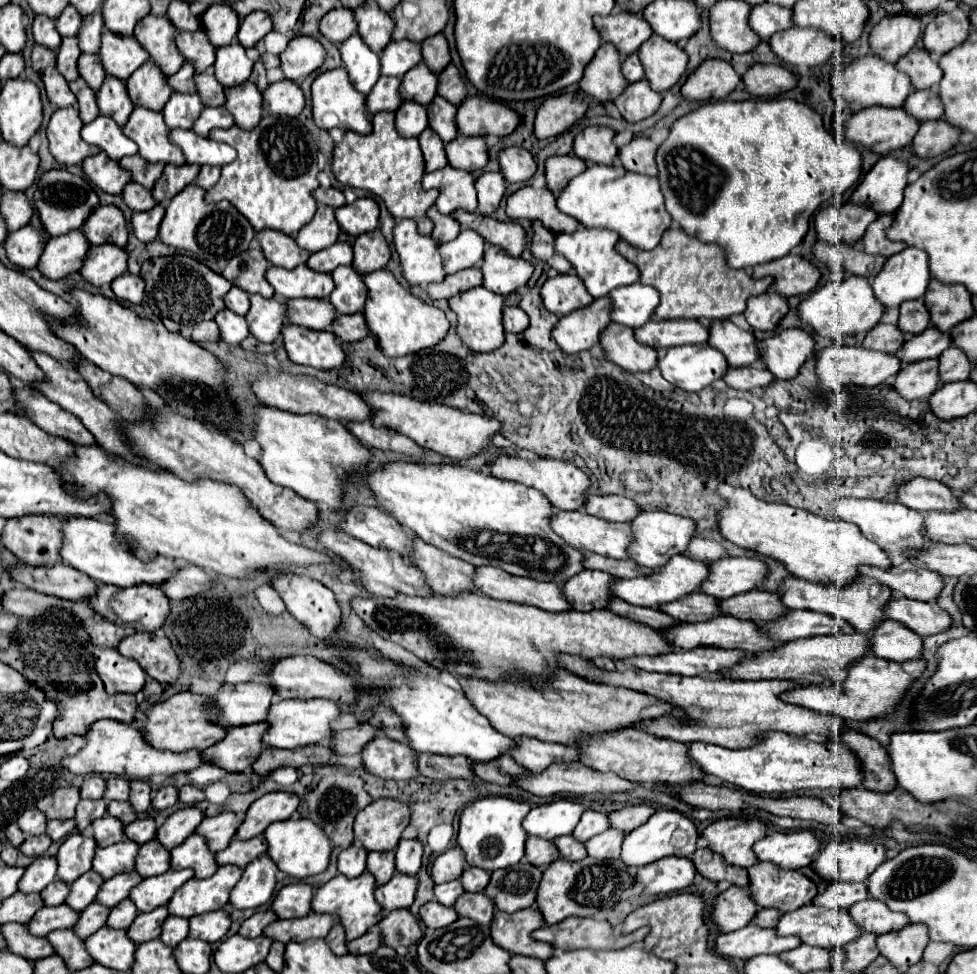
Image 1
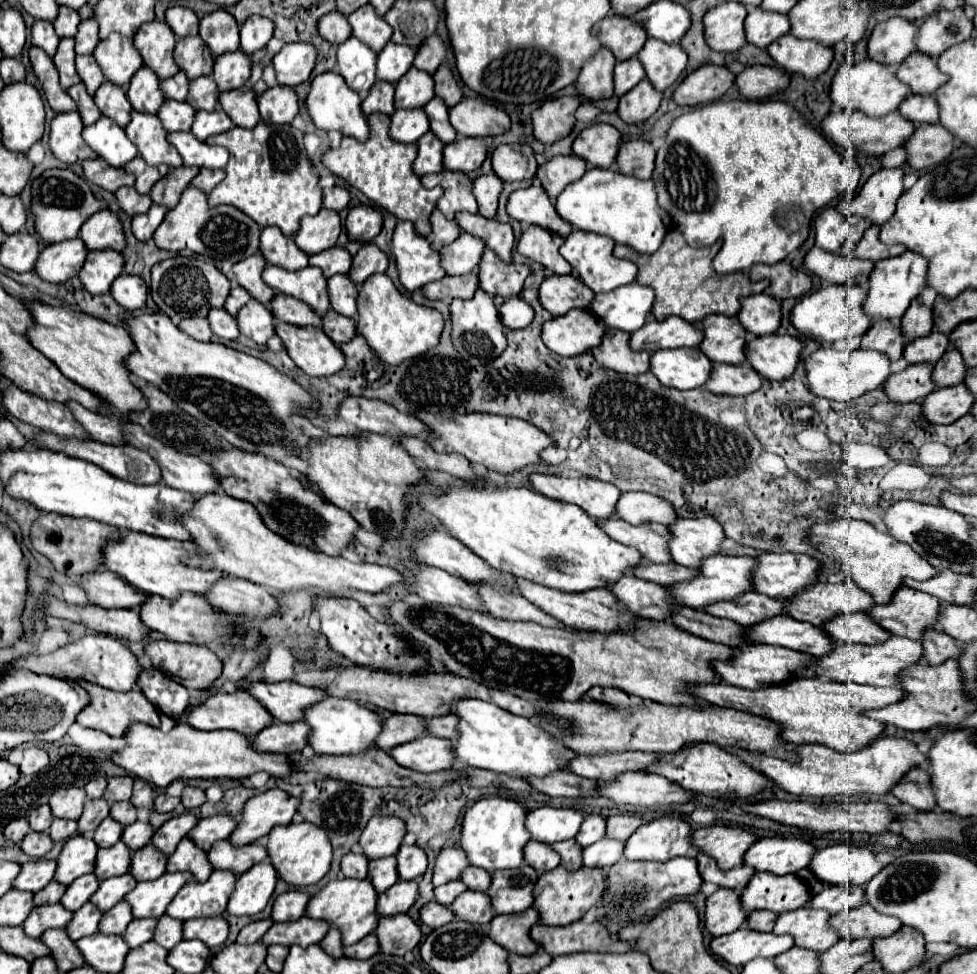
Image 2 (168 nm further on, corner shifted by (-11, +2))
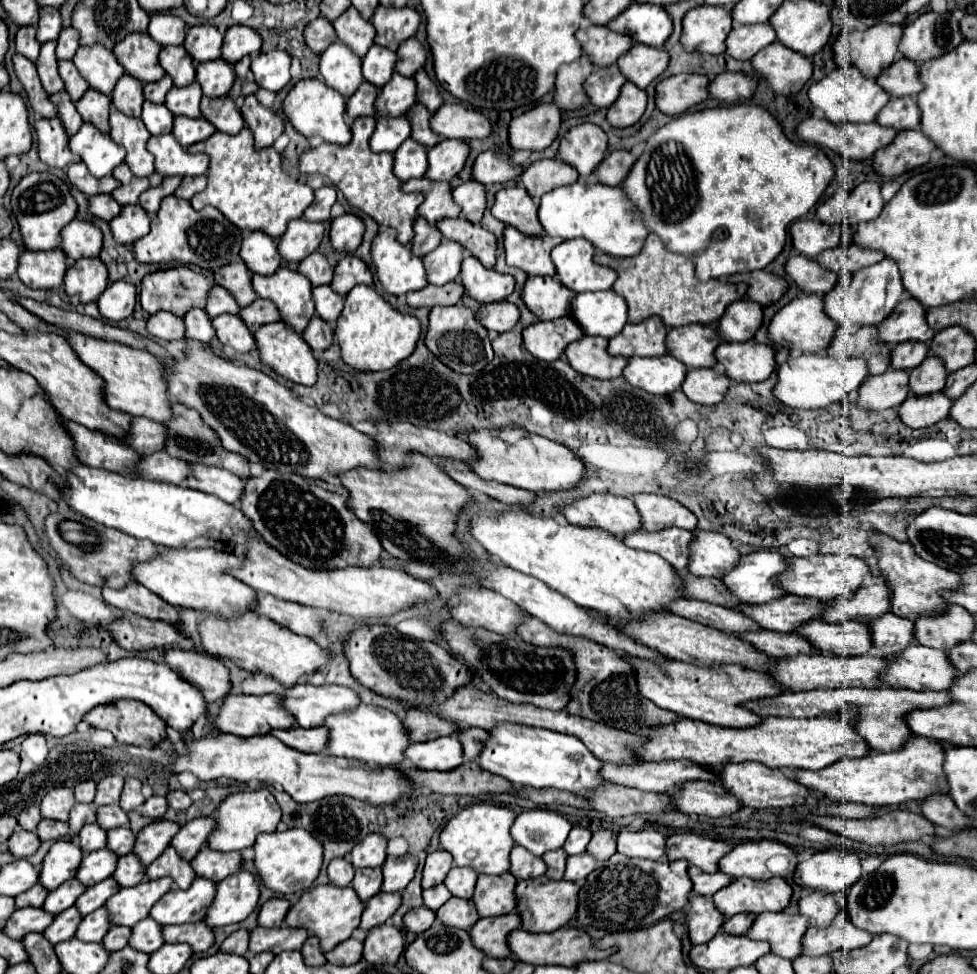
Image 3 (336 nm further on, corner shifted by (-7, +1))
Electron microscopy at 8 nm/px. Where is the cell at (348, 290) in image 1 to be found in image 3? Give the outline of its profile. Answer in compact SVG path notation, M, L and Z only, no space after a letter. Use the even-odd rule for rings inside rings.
M319 285L313 289L313 301L315 301L317 315L331 325L335 323L335 319L339 317L339 311L343 309L343 299L345 297L333 291L331 285Z

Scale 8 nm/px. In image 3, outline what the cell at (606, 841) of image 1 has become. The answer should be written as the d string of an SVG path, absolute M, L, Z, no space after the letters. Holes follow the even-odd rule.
M587 851L583 855L573 855L567 859L567 871L565 871L565 879L571 881L583 881L587 879L587 875L591 871L595 871L597 867L597 859L591 857Z

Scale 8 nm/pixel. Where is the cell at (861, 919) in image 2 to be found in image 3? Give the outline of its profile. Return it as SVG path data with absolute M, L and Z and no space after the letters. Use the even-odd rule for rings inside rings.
M851 921L845 925L845 929L835 925L823 929L809 927L803 937L803 955L825 955L837 949L857 949L871 943L871 939L873 935L869 931L855 927Z

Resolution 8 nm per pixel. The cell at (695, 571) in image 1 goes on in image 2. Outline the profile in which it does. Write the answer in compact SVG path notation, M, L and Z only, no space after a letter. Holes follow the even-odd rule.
M723 554L711 556L711 558L703 560L703 566L699 568L697 578L693 578L691 582L679 584L679 586L671 586L671 594L695 610L701 610L715 602L735 600L741 594L747 594L753 590L753 570L755 570L757 562L759 560L751 558L751 556L723 556Z

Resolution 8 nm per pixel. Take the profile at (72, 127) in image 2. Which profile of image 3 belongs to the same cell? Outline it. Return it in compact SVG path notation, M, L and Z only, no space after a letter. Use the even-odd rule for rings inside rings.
M59 117L53 119L39 119L35 121L37 131L37 143L39 143L39 157L49 167L65 169L67 165L79 161L79 155L71 153L67 147L69 135L63 131L63 123L59 123Z

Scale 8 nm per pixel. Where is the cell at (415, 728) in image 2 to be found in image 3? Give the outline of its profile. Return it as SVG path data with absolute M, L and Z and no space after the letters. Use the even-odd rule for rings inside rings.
M409 709L403 723L407 727L409 739L415 743L431 741L443 735L453 735L459 729L455 723L447 723L435 715L429 715L427 711L417 711L417 709Z

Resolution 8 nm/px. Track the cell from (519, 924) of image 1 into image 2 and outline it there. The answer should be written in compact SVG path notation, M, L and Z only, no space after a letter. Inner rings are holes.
M535 908L523 910L519 914L495 916L491 920L489 936L495 944L503 946L505 950L527 956L527 954L533 954L539 948L529 936L529 930L537 920L539 920L539 916L537 916Z

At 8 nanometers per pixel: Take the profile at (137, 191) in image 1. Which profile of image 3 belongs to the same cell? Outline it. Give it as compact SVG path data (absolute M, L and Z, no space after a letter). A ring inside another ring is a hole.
M95 195L89 199L89 211L95 217L101 217L105 221L111 221L113 217L119 215L123 207L119 203L115 203L115 199L111 195Z

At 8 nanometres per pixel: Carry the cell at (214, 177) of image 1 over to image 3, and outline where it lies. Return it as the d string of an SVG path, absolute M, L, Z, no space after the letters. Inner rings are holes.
M199 175L199 177L183 177L179 189L175 191L177 197L183 199L191 199L195 193L203 191L207 187L207 175Z

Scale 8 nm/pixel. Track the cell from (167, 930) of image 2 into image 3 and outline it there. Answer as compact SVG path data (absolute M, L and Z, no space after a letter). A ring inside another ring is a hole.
M151 917L139 921L133 927L133 935L131 935L131 947L139 949L143 953L153 953L157 951L161 945L165 943L163 939L163 927L159 923L155 923Z

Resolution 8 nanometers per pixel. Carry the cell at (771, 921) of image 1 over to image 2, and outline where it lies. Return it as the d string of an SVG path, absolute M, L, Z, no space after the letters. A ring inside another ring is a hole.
M755 910L747 914L747 928L757 930L757 932L771 932L775 926L775 918L777 914L769 912L769 910Z

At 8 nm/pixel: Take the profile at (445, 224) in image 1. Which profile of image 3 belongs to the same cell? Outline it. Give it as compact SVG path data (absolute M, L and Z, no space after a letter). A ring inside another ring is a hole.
M421 215L415 219L413 229L415 229L415 237L413 237L413 243L411 243L411 251L417 257L423 257L429 251L433 251L443 239L443 235L439 235L439 229L435 225L429 225Z

